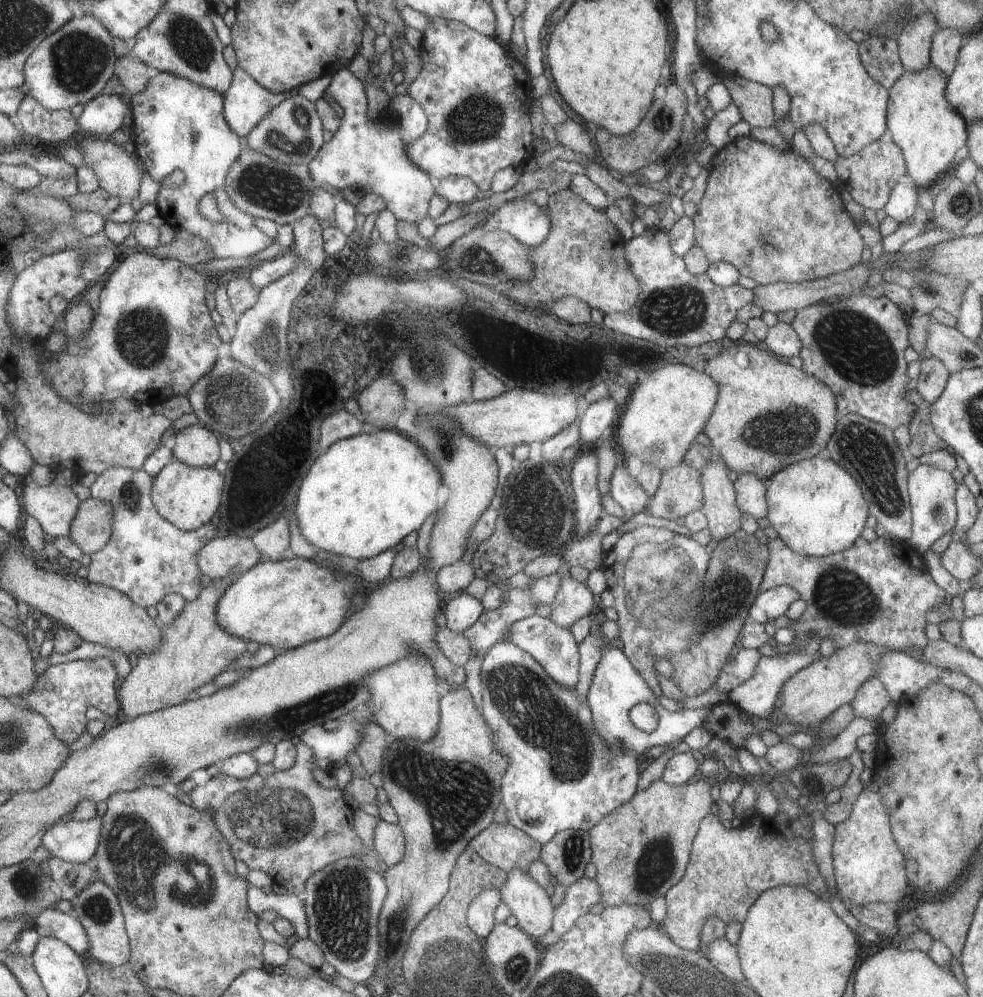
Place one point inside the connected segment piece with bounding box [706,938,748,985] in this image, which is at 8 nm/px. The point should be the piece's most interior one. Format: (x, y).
(724, 955)

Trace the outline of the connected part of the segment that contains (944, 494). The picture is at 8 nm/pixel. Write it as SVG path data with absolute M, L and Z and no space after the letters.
M920 465L914 472L910 473L909 493L914 513L914 536L910 544L920 556L924 555L924 552L930 549L946 532L950 532L954 528L956 518L958 518L956 501L954 500L957 488L958 484L952 475L937 467Z

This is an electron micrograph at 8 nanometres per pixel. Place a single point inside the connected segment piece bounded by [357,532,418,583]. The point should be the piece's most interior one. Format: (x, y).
(377, 569)

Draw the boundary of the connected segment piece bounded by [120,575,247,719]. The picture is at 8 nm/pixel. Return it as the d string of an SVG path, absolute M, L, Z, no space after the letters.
M233 575L215 579L211 586L203 588L195 601L185 604L172 625L161 626L161 648L155 653L138 656L136 667L122 681L120 699L126 718L133 719L186 702L190 692L204 684L214 683L221 672L228 670L247 652L247 641L226 632L216 619L217 604L235 580Z

